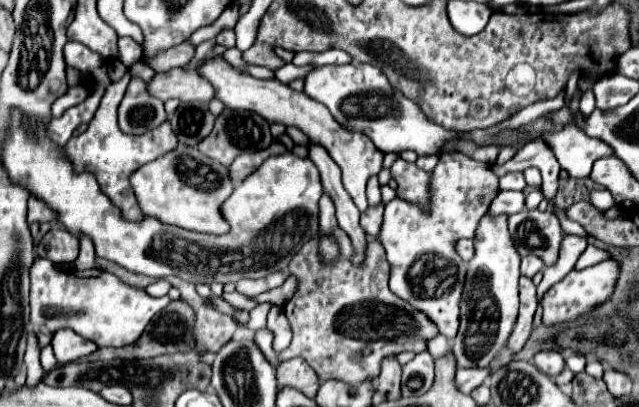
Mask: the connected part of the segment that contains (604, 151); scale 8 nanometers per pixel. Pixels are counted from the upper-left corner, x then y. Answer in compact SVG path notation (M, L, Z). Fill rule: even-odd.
M575 125L563 127L559 133L543 135L547 145L553 149L559 165L569 173L573 179L589 177L591 165L599 157L615 155L605 141L597 141L595 137L585 135Z

